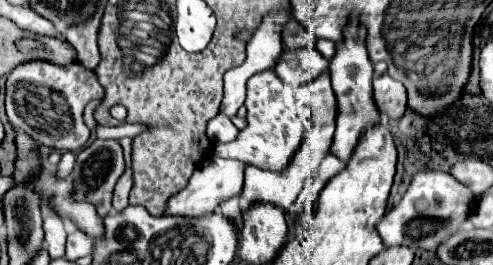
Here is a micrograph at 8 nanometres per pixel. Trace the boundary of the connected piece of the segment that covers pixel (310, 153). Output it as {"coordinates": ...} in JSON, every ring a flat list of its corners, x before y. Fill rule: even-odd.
{"coordinates":[[324,72,322,76,318,76,318,80,298,88,298,98,302,100,304,106,308,106,312,110,314,126,310,132,306,132,298,152,292,156,292,160,288,162,288,166,282,172,268,172,268,170,262,170,256,166,246,168,244,188,242,188,242,198,244,198,246,206,250,206,254,202,266,202,266,204,278,206,290,214,304,214,306,202,316,202,322,188,326,186,326,182,332,176,336,176,338,172,342,172,342,168,346,166,340,158,336,158,330,152,334,126,336,126,336,96,330,86,330,74]]}

